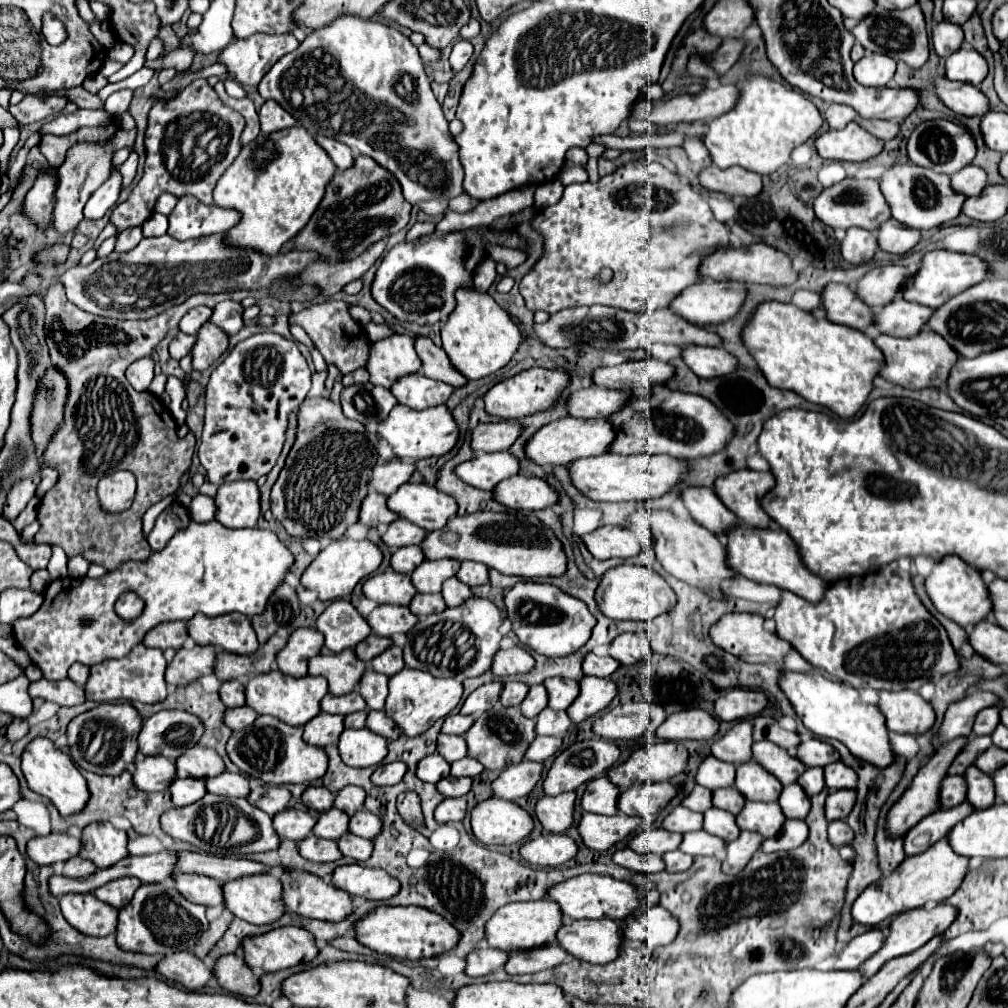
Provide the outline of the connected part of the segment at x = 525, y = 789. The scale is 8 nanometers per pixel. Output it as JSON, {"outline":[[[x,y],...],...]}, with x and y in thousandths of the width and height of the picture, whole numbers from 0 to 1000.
{"outline":[[[527,754],[501,762],[495,768],[495,772],[489,776],[491,790],[499,794],[513,794],[517,790],[523,790],[537,774],[537,764],[539,764],[539,758],[527,756]]]}

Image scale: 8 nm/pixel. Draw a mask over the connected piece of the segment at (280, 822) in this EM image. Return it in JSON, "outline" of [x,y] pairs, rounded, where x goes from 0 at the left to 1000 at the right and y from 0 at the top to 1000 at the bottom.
{"outline":[[[281,804],[271,812],[271,819],[277,825],[279,831],[287,833],[303,833],[309,827],[309,821],[313,819],[313,810],[309,806],[301,804]]]}

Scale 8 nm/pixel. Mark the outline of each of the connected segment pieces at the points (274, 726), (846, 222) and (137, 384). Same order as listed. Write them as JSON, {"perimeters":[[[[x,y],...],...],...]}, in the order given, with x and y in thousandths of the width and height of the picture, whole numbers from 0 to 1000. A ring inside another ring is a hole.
{"perimeters":[[[[257,710],[243,724],[231,726],[231,730],[225,736],[225,748],[239,766],[257,772],[263,778],[279,780],[279,778],[311,776],[320,772],[320,768],[324,766],[324,748],[320,742],[303,738],[299,730],[301,722],[285,720],[283,716],[269,710]]],[[[840,177],[824,187],[818,187],[811,196],[809,196],[809,212],[811,216],[822,224],[822,226],[856,226],[856,228],[872,228],[876,220],[884,216],[884,206],[880,206],[880,198],[876,196],[872,188],[870,179],[850,179],[850,177]]],[[[148,353],[134,357],[126,365],[126,377],[134,387],[146,387],[152,377],[152,357]]]]}

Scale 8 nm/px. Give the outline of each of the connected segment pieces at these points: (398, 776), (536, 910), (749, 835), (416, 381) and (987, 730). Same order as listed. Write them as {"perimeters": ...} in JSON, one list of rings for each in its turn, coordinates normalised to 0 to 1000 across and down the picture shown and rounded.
{"perimeters":[[[[386,756],[386,758],[376,758],[368,770],[370,778],[374,780],[390,780],[400,774],[404,766],[402,756]]],[[[539,891],[533,895],[507,895],[493,903],[493,907],[483,915],[483,933],[485,938],[511,944],[511,942],[527,942],[539,937],[553,935],[551,927],[559,919],[559,905],[555,897],[547,891]]],[[[737,823],[731,833],[721,837],[721,851],[717,855],[717,865],[733,867],[741,859],[741,853],[745,853],[745,849],[755,841],[755,835],[757,829],[753,829],[751,825]]],[[[406,371],[406,373],[396,375],[390,381],[388,389],[396,397],[396,401],[402,401],[410,407],[422,407],[428,403],[441,401],[449,385],[436,377],[422,375],[418,371]]],[[[983,700],[983,702],[977,702],[971,706],[971,710],[967,712],[967,720],[965,720],[965,726],[971,730],[971,728],[983,728],[989,718],[993,716],[991,714],[991,700]]]]}

